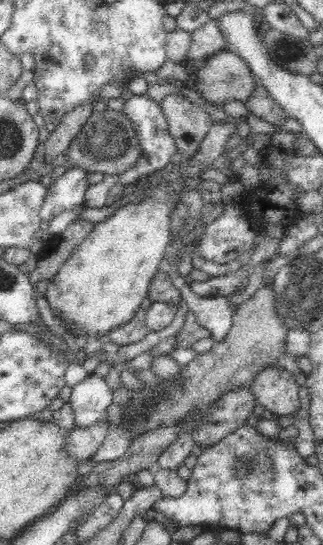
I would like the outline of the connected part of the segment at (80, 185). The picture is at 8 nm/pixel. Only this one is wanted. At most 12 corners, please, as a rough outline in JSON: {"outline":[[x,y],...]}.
{"outline":[[73,165],[47,187],[40,217],[50,222],[85,204],[84,167]]}

